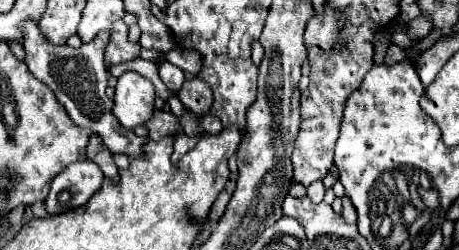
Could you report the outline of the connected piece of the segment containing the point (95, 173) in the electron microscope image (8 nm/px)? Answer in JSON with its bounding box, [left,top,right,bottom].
[45,161,103,215]

